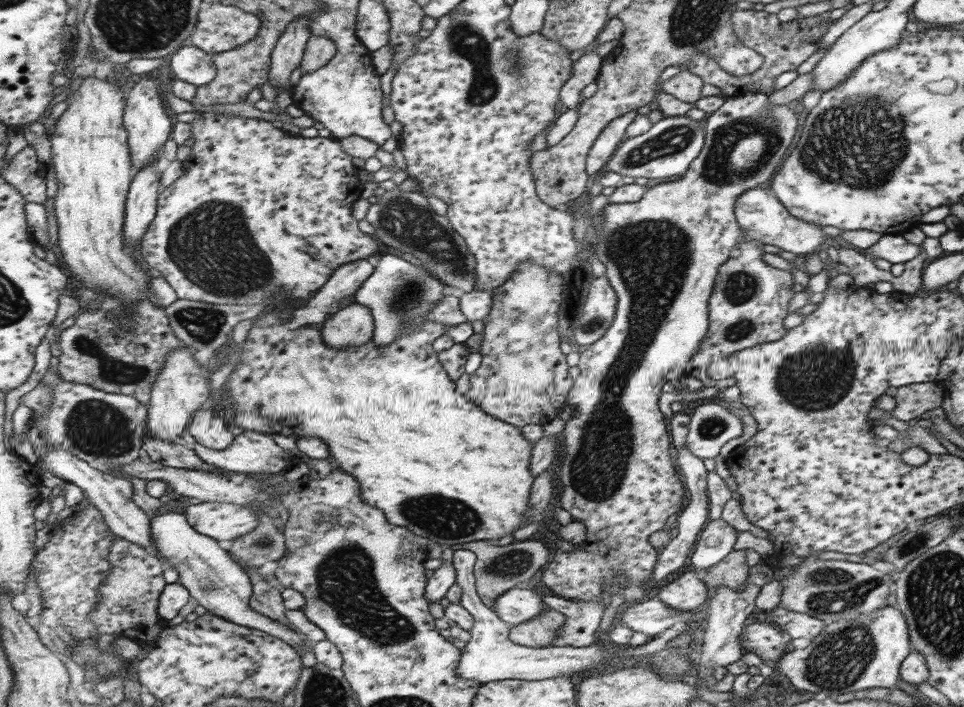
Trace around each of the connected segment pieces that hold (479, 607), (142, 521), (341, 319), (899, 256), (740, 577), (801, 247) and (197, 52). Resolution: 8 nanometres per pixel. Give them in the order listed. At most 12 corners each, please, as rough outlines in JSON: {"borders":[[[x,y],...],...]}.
{"borders":[[[452,553],[458,602],[471,616],[459,678],[538,681],[599,670],[596,645],[531,648],[474,583],[476,555]],[[48,446],[43,472],[80,487],[116,536],[165,562],[158,554],[153,522],[133,498],[134,484],[96,470],[65,448]],[[355,302],[326,319],[333,348],[373,338],[371,307]],[[901,234],[882,235],[863,256],[905,263],[923,252]],[[745,549],[732,550],[699,577],[708,598],[715,588],[746,583]],[[744,190],[733,212],[744,239],[821,253],[822,226],[791,216],[769,191]],[[181,47],[169,64],[177,78],[205,86],[217,76],[213,55]]]}

